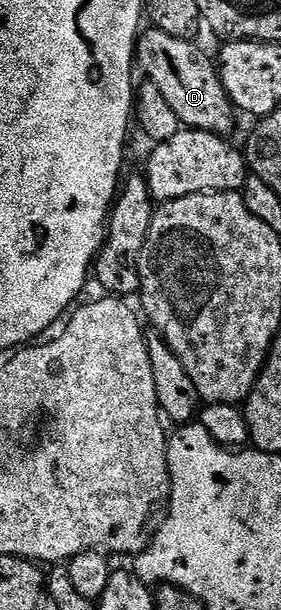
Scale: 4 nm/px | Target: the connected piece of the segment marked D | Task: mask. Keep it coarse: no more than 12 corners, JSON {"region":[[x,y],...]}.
{"region":[[145,28],[135,64],[181,126],[227,138],[237,110],[217,62]]}

